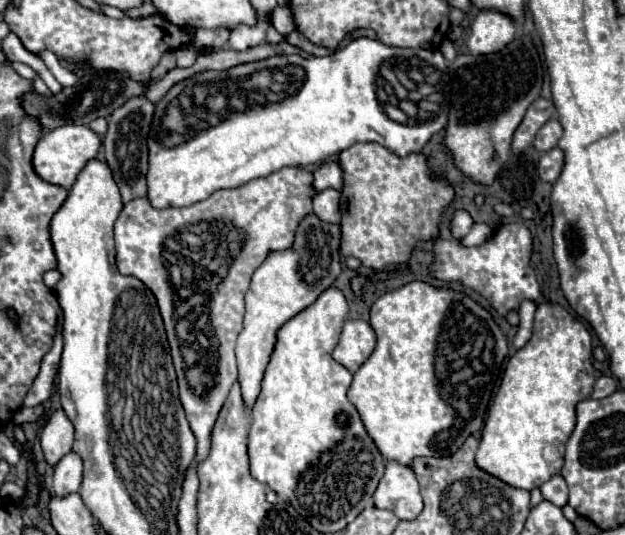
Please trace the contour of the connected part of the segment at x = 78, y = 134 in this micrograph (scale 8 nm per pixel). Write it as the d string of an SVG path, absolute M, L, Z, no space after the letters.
M87 125L57 127L57 129L41 135L41 139L35 147L35 153L33 153L33 169L43 181L69 189L75 183L77 173L85 167L85 163L97 155L99 145L101 145L99 135L93 133Z

